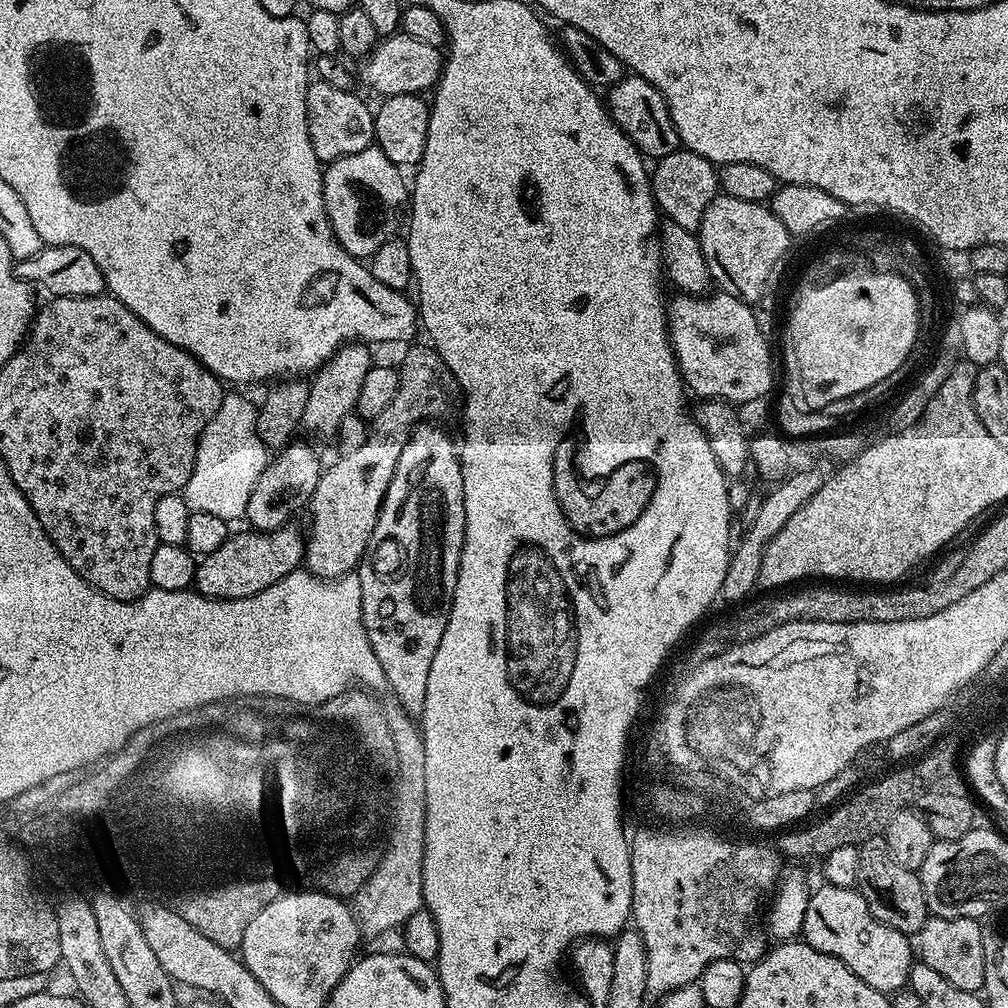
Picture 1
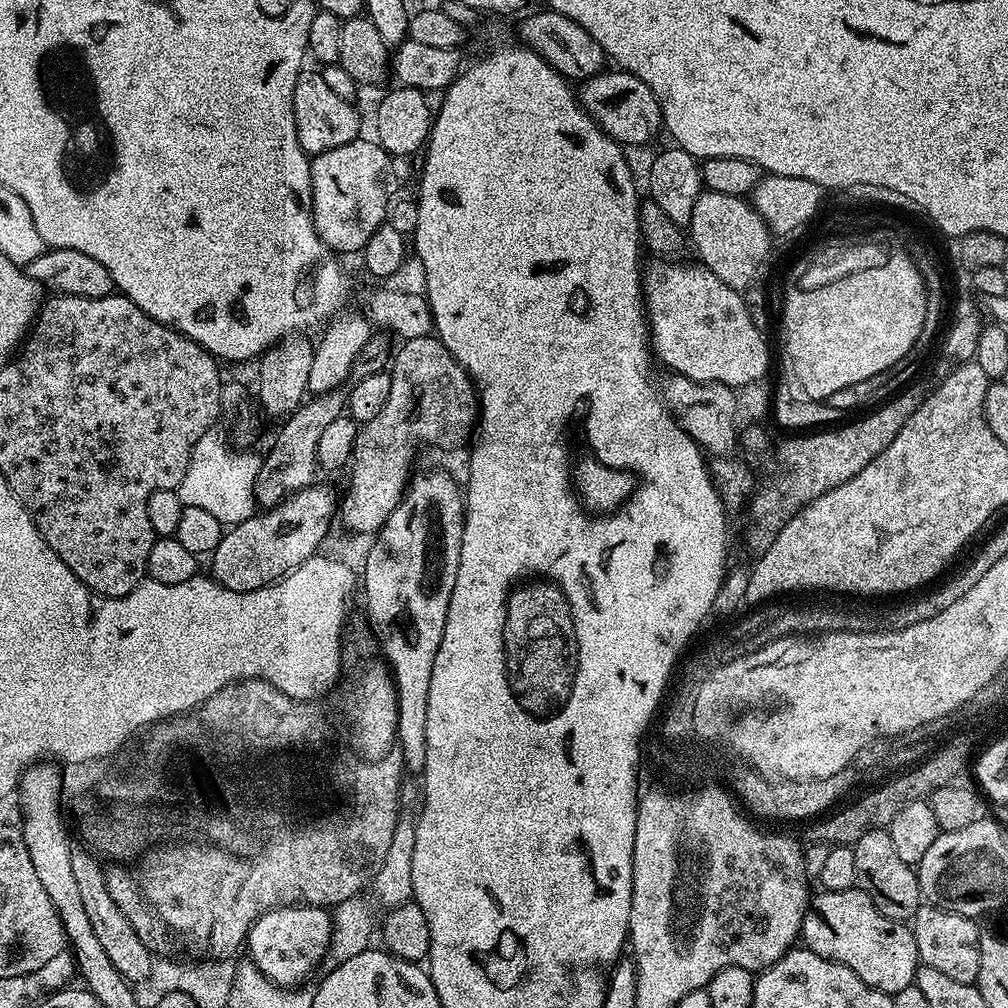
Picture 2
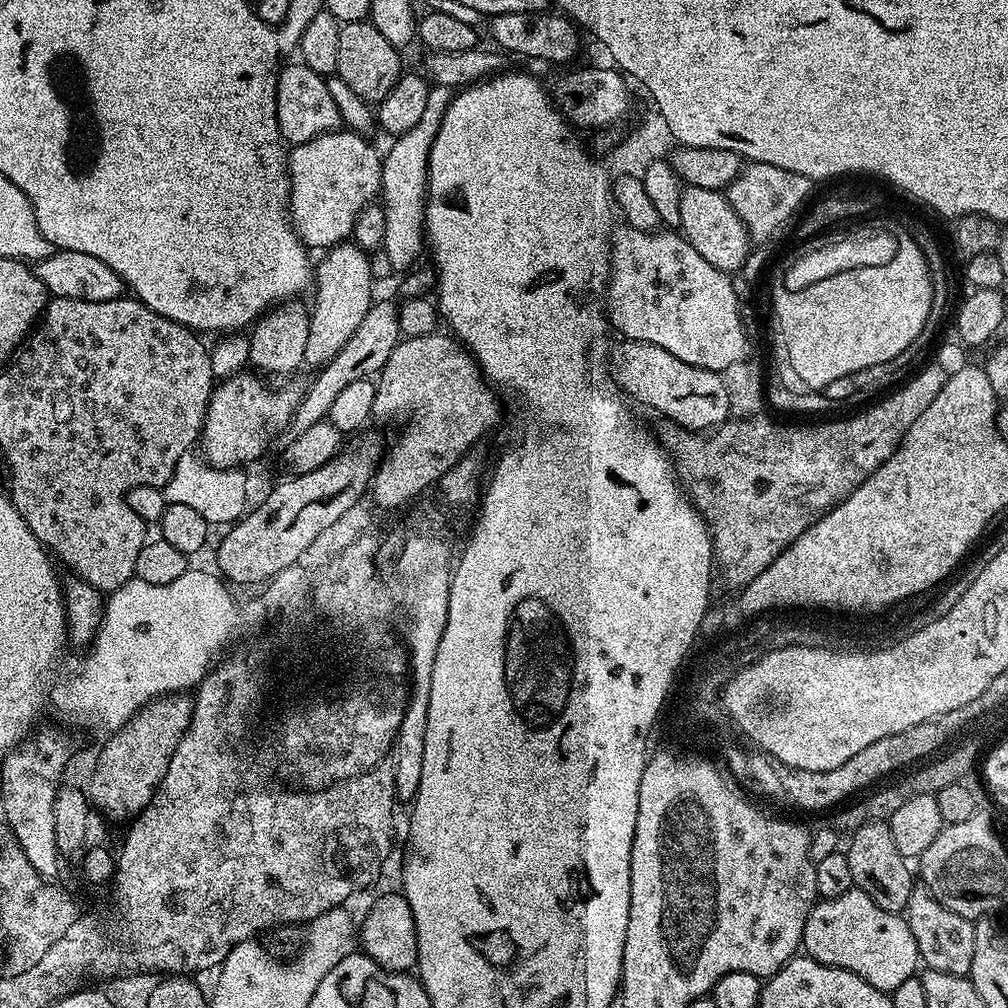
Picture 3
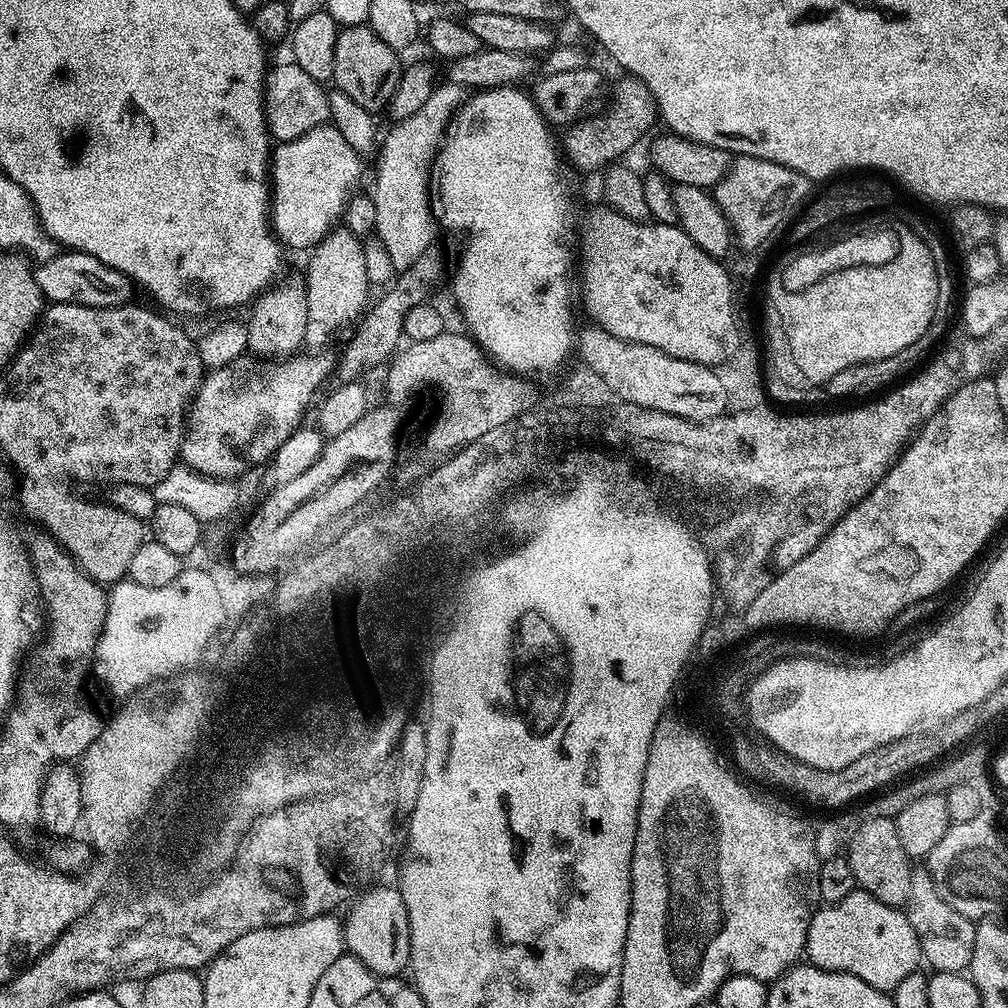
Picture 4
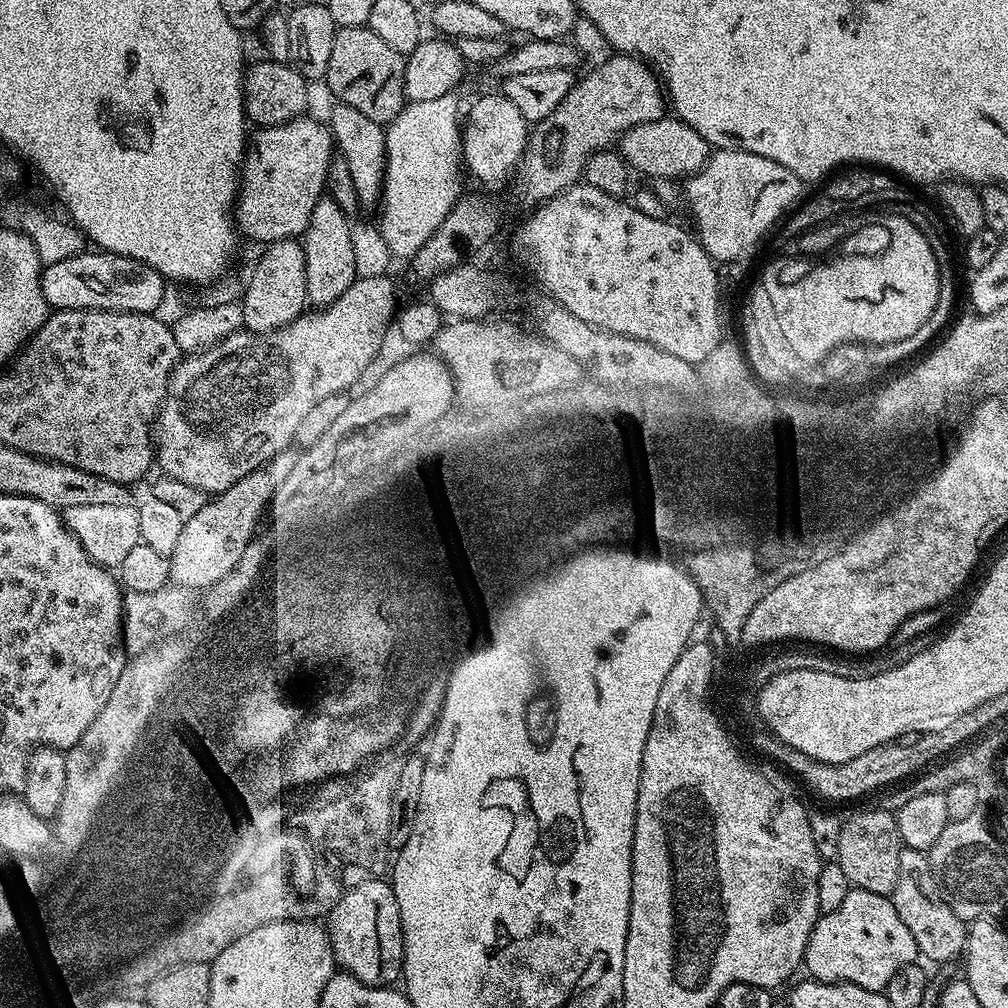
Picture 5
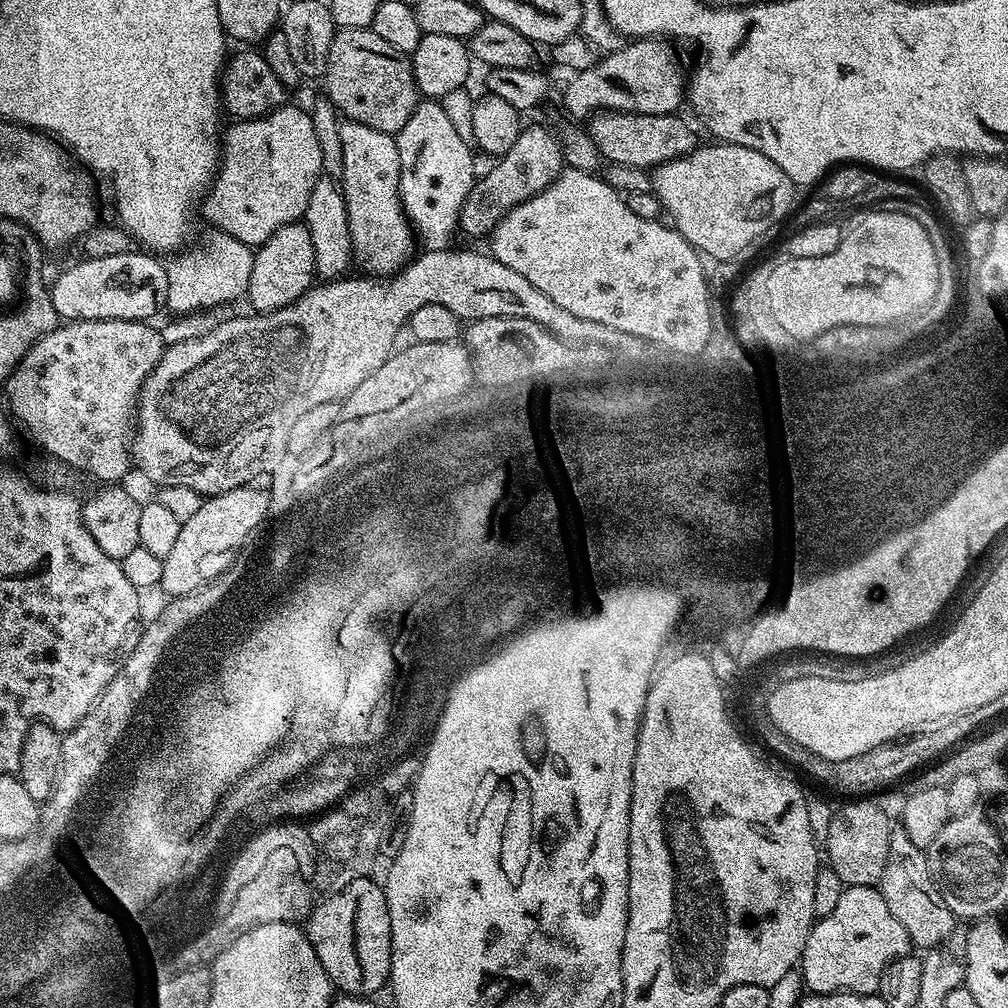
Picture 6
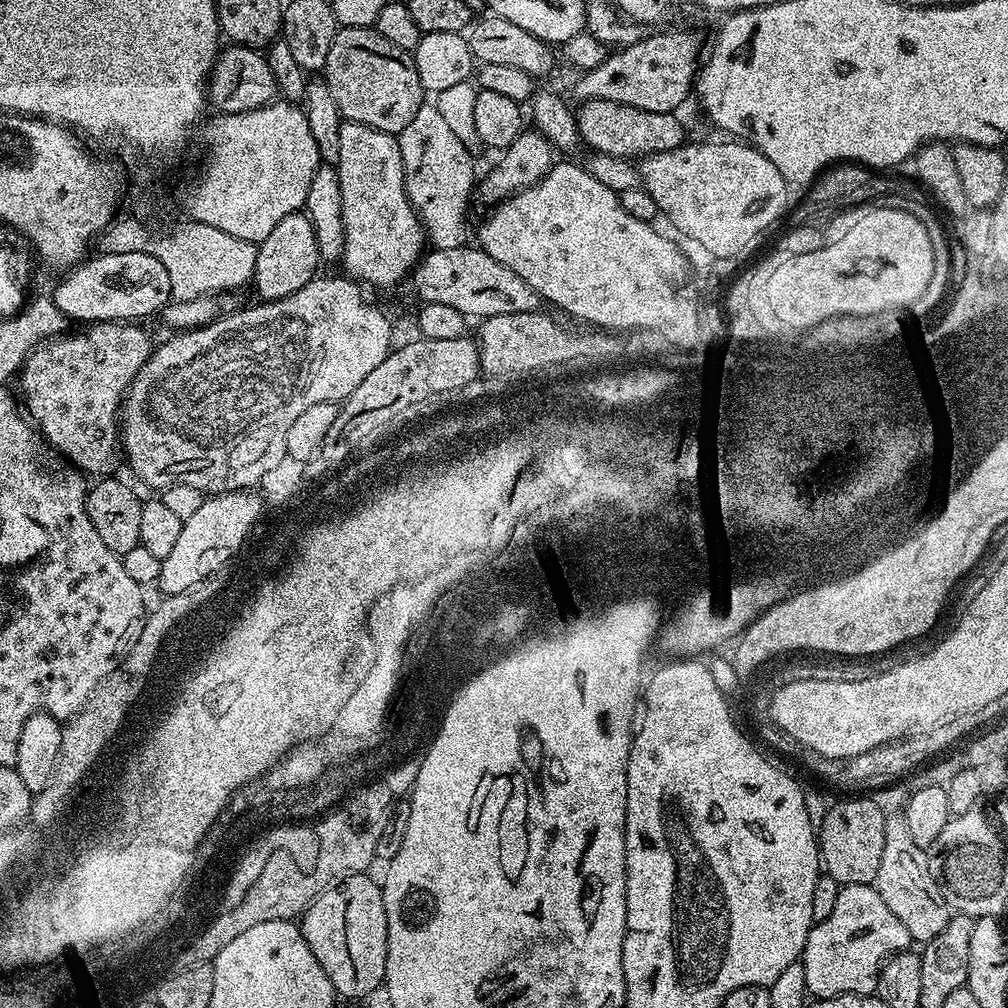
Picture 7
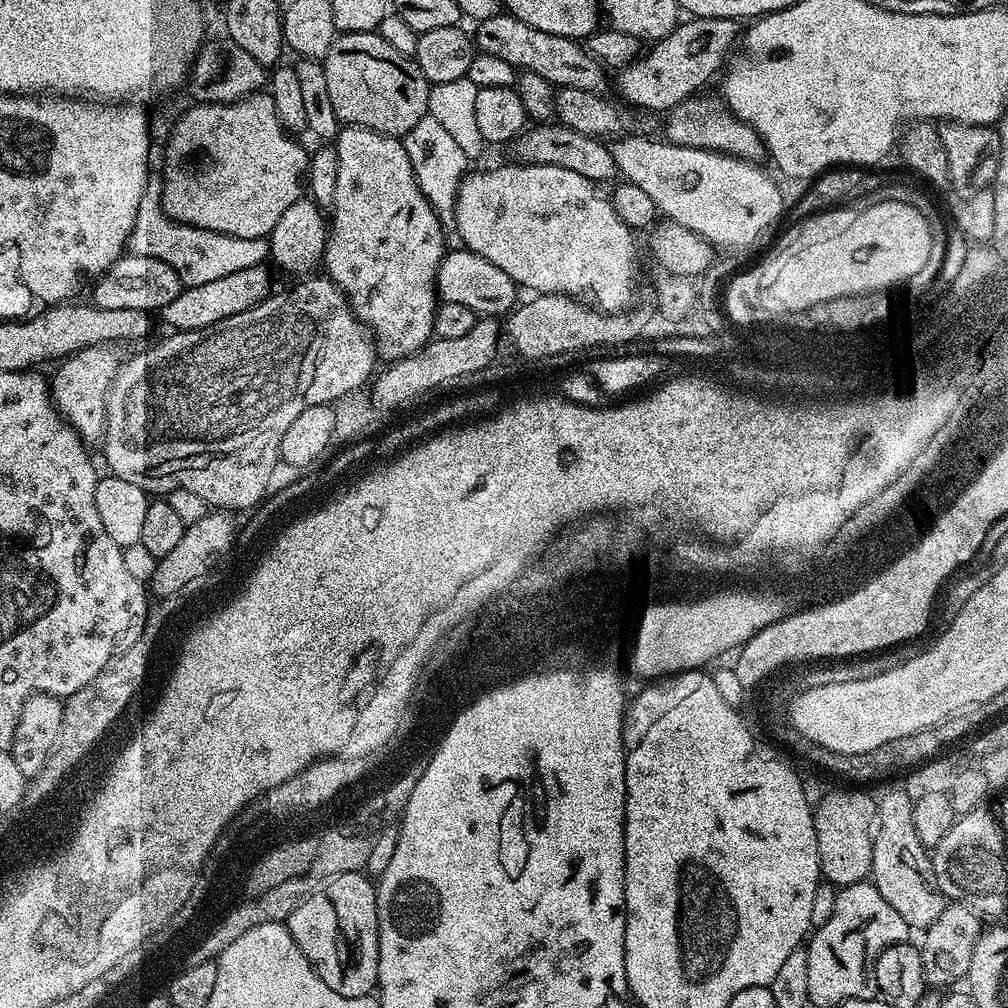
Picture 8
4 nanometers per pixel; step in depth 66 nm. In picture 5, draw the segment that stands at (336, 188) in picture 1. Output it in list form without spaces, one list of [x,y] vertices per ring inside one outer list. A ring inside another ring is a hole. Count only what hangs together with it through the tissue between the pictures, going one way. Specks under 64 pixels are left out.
[[[305,114],[272,128],[257,127],[246,144],[244,162],[240,169],[238,195],[234,201],[234,223],[241,233],[244,232],[260,246],[267,246],[275,240],[290,240],[303,237],[308,228],[310,214],[322,199],[328,183],[328,167],[334,155],[334,141],[327,123],[319,124]]]

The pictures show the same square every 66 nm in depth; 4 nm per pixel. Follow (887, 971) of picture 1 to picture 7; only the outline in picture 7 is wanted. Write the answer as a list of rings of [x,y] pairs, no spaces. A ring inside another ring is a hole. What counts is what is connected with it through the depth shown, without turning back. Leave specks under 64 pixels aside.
[[[845,884],[838,894],[838,902],[830,918],[813,923],[808,931],[802,963],[806,970],[806,986],[809,997],[817,1000],[835,996],[870,996],[876,992],[876,983],[880,977],[880,967],[894,952],[905,951],[913,943],[911,934],[894,918],[890,906],[882,902],[882,894],[870,884]]]

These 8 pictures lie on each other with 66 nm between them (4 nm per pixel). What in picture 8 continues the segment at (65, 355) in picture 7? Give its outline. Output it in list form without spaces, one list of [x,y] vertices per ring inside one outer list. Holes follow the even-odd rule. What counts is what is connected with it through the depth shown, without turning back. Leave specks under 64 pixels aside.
[[[111,343],[86,346],[55,365],[56,373],[50,376],[50,391],[56,411],[69,424],[80,424],[80,428],[104,428],[108,391],[122,363],[122,356],[112,348],[115,347]]]

